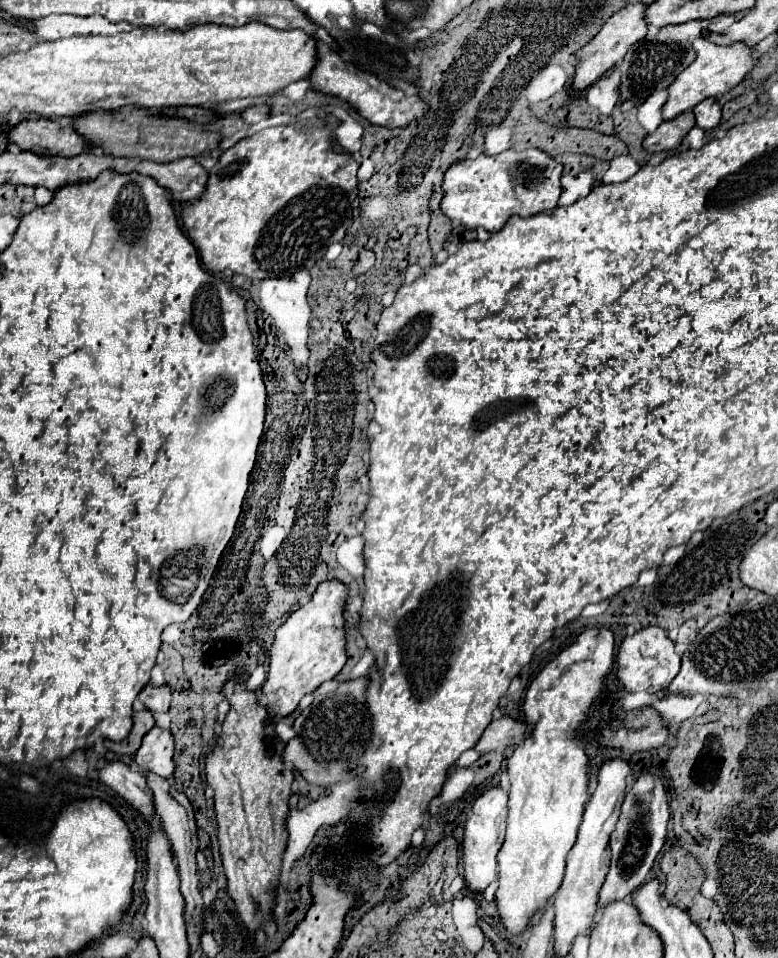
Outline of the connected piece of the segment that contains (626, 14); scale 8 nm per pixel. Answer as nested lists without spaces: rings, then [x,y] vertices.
[[[632,3],[632,5],[626,5],[624,9],[620,9],[618,13],[614,13],[600,29],[600,33],[586,45],[580,49],[578,57],[580,57],[580,63],[576,67],[576,73],[574,73],[574,83],[572,83],[572,89],[574,91],[582,91],[586,89],[588,85],[592,85],[596,79],[600,79],[608,69],[612,69],[624,55],[626,51],[638,43],[640,39],[646,37],[648,33],[648,25],[646,25],[646,7],[648,5],[638,5],[638,3]]]

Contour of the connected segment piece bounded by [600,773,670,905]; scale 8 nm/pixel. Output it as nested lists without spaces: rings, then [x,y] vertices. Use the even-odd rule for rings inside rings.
[[[642,773],[638,777],[638,781],[634,783],[634,787],[626,793],[620,819],[610,837],[612,861],[610,861],[610,871],[606,875],[606,881],[600,889],[602,905],[630,895],[652,869],[656,855],[660,853],[660,849],[666,843],[666,833],[668,833],[666,827],[668,827],[668,819],[670,819],[668,803],[670,803],[670,797],[668,797],[666,785],[662,783],[662,779],[658,775],[652,775],[652,773]]]

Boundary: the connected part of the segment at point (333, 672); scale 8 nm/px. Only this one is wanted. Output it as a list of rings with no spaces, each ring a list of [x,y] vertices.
[[[330,579],[318,585],[312,599],[296,609],[276,631],[276,639],[270,647],[270,671],[262,685],[264,695],[272,697],[274,691],[284,689],[282,697],[272,705],[268,701],[268,711],[272,717],[284,717],[292,713],[300,699],[312,693],[324,681],[334,679],[346,663],[346,619],[344,603],[348,595],[348,585]]]

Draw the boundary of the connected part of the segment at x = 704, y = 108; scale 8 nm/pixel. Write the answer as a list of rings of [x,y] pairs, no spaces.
[[[708,97],[704,99],[702,103],[698,103],[694,109],[694,115],[696,115],[696,125],[710,131],[714,127],[718,127],[720,123],[720,117],[722,117],[722,107],[718,105],[718,101],[714,97]]]

